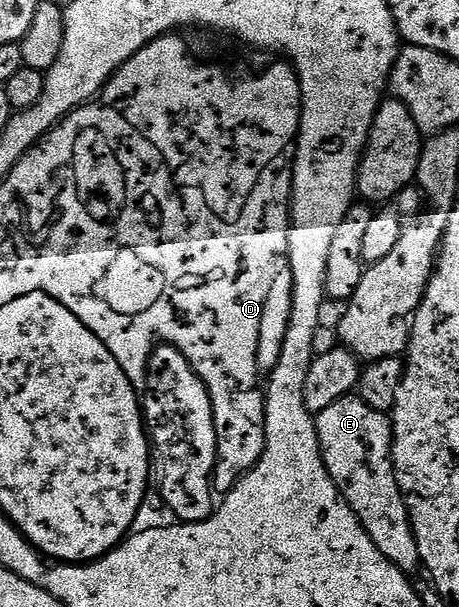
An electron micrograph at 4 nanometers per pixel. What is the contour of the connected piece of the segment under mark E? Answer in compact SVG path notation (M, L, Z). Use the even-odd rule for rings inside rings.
M349 395L325 408L316 415L315 421L321 445L321 458L325 461L327 472L345 497L345 503L353 509L355 516L361 521L361 527L365 529L367 536L371 536L375 548L379 548L379 552L383 552L383 556L401 570L412 572L413 569L418 569L421 566L419 548L413 535L413 526L409 523L409 509L405 506L405 497L394 472L393 428L390 417L371 408L361 398Z

